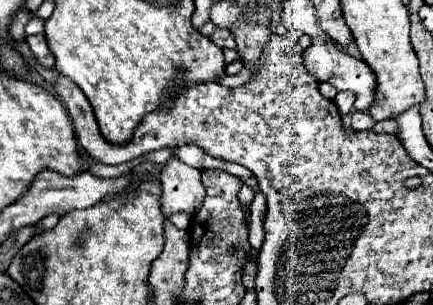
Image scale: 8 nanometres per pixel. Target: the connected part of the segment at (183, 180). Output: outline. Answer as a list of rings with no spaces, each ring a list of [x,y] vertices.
[[[172,156],[164,166],[160,174],[162,182],[162,212],[166,216],[176,212],[194,214],[206,196],[206,190],[200,180],[200,170],[186,166],[178,160],[178,156]]]

